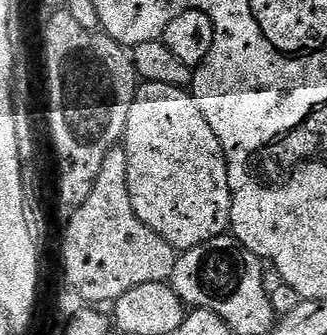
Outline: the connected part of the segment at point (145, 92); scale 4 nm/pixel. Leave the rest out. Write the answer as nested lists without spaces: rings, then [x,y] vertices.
[[[142,82],[135,93],[135,101],[131,101],[131,113],[127,113],[127,125],[125,126],[125,137],[123,146],[127,153],[127,189],[131,189],[131,205],[135,205],[135,213],[143,225],[147,225],[163,241],[167,241],[178,252],[189,251],[192,247],[203,245],[215,237],[226,234],[230,230],[229,214],[231,213],[231,193],[229,192],[229,166],[225,164],[225,155],[221,151],[219,141],[207,125],[207,117],[203,117],[201,107],[196,98],[184,87],[172,87],[171,85],[159,85],[158,83]]]

